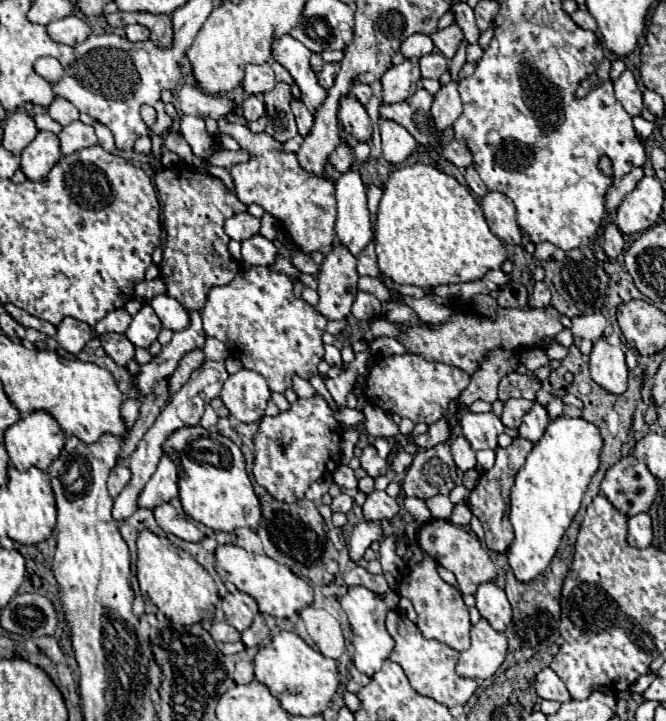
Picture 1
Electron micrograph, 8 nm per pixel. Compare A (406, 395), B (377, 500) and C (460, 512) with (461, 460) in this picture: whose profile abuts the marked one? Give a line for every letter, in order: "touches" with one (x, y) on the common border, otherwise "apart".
A: apart
B: apart
C: apart

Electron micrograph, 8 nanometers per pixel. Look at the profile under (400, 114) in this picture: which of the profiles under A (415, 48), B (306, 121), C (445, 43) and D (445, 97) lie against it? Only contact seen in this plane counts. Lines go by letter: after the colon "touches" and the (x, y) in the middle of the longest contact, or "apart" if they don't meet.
A: apart
B: apart
C: apart
D: touches (432, 118)

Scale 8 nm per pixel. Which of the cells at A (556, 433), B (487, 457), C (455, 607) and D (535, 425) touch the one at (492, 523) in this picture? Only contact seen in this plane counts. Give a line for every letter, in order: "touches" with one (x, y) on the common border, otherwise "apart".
A: touches (509, 500)
B: touches (493, 464)
C: apart
D: touches (526, 439)

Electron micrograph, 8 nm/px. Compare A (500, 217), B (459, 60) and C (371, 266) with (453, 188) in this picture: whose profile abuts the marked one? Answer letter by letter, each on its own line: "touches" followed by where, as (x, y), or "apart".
A: touches (487, 223)
B: apart
C: touches (376, 258)

